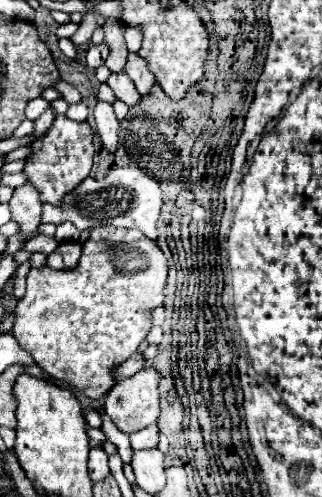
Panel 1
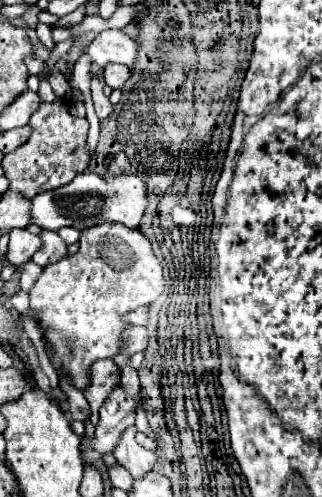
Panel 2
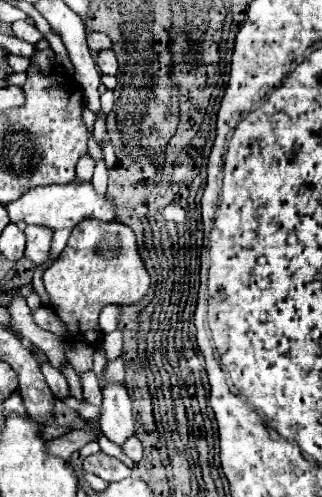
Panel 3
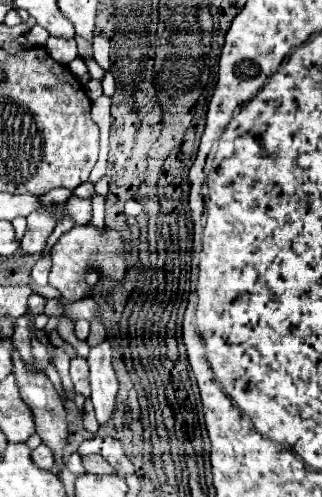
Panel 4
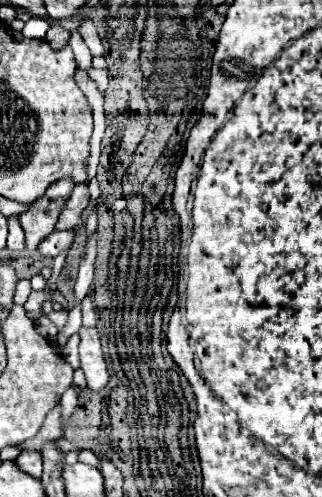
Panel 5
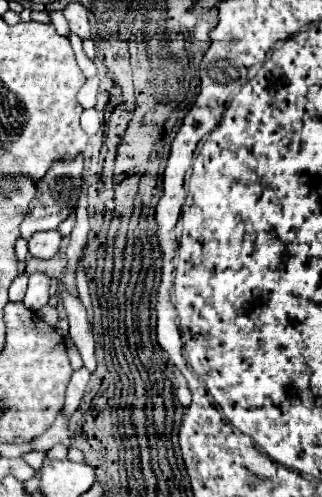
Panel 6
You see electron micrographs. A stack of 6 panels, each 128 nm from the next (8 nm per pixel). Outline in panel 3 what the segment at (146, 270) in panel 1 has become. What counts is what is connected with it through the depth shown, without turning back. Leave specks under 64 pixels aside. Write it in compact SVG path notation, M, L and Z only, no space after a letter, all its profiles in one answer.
M84 220L72 230L58 262L44 272L44 288L54 314L66 324L66 342L98 344L104 340L104 332L98 326L100 310L108 304L124 306L142 302L150 288L150 274L138 254L138 242L130 226Z

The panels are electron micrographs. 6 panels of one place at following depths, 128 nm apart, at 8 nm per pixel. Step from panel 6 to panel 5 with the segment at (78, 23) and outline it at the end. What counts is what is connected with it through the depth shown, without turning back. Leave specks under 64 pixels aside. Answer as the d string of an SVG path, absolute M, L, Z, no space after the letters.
M82 20L80 22L80 34L82 34L84 42L88 44L88 48L92 50L94 56L104 56L104 46L102 46L102 40L100 40L92 20Z

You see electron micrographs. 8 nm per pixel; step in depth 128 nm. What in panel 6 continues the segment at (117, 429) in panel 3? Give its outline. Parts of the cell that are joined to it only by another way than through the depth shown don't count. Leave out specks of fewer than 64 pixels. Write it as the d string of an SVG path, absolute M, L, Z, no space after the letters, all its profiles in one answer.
M58 282L58 294L62 296L68 322L70 322L70 336L82 356L84 368L92 374L96 370L96 356L94 356L94 336L92 336L92 326L88 322L86 308L82 306L80 298L74 298L72 294L66 292L64 284Z

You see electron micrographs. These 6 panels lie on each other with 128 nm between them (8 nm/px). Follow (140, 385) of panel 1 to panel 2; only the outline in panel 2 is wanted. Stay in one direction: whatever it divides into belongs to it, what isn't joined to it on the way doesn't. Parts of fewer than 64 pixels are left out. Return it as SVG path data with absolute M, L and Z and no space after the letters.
M118 386L112 390L112 394L104 400L100 408L100 422L96 426L96 436L88 440L82 438L84 444L88 444L92 450L98 450L100 454L112 454L116 442L120 442L120 436L126 428L134 426L136 410L142 408L146 402L146 396L138 392L136 396L130 396Z

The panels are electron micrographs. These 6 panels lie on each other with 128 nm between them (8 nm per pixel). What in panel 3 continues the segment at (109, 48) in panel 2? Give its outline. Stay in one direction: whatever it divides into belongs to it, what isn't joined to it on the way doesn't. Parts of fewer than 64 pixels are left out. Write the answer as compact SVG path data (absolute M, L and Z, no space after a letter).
M90 32L90 34L88 34L88 46L90 46L92 52L112 50L112 40L104 33Z

